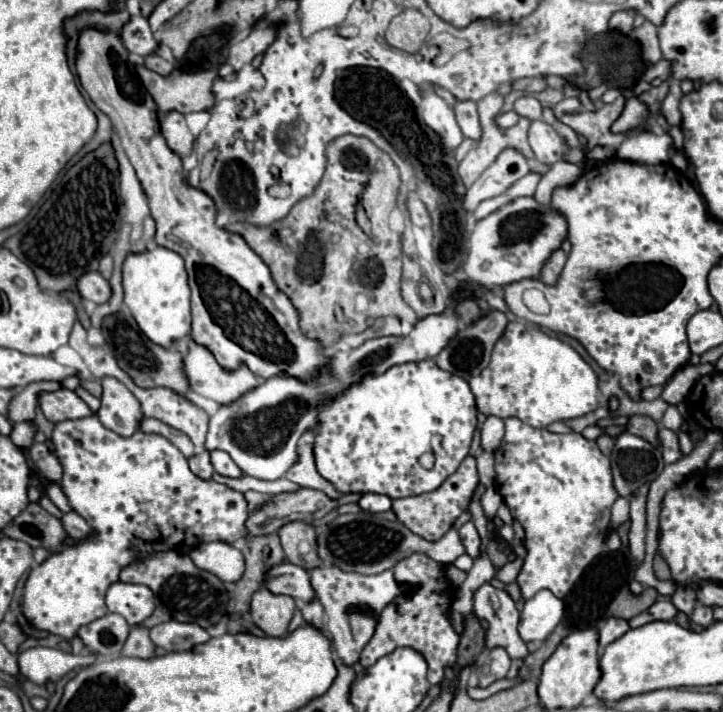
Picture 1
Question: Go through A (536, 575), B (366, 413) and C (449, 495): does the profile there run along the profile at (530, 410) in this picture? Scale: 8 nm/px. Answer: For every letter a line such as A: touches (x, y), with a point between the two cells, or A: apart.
A: touches (525, 423)
B: touches (473, 394)
C: apart

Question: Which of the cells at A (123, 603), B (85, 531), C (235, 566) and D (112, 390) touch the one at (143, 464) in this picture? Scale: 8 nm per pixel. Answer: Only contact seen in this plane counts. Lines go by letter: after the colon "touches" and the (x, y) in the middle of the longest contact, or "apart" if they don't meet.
A: touches (105, 595)
B: touches (87, 522)
C: touches (211, 541)
D: touches (112, 430)

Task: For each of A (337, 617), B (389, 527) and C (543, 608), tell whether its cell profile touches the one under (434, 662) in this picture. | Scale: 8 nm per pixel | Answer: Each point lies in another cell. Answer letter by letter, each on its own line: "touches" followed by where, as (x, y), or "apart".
A: touches (376, 626)
B: touches (420, 552)
C: apart

